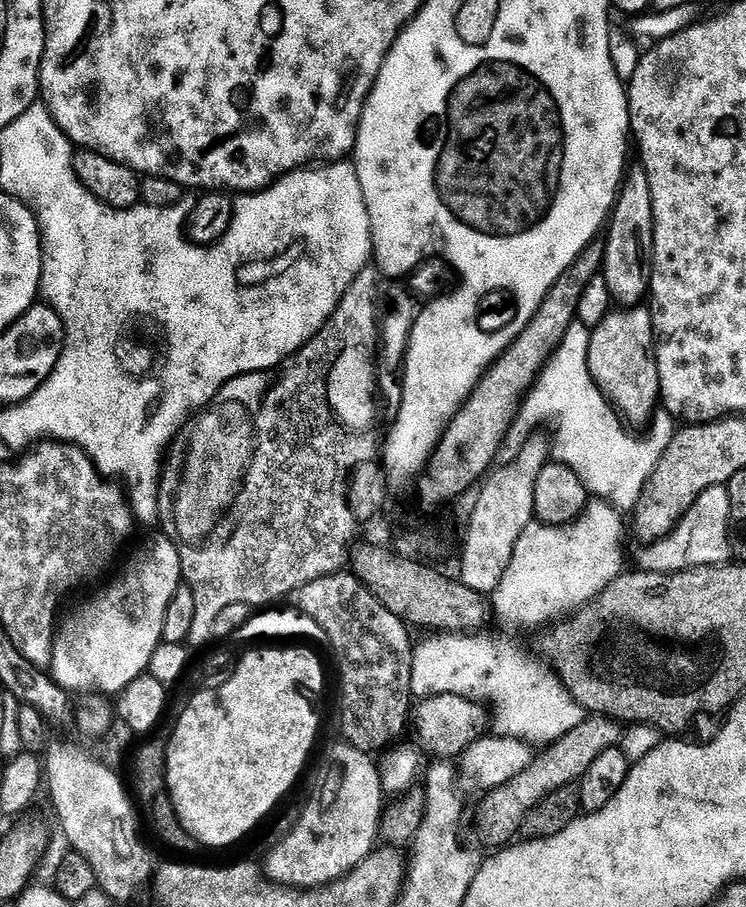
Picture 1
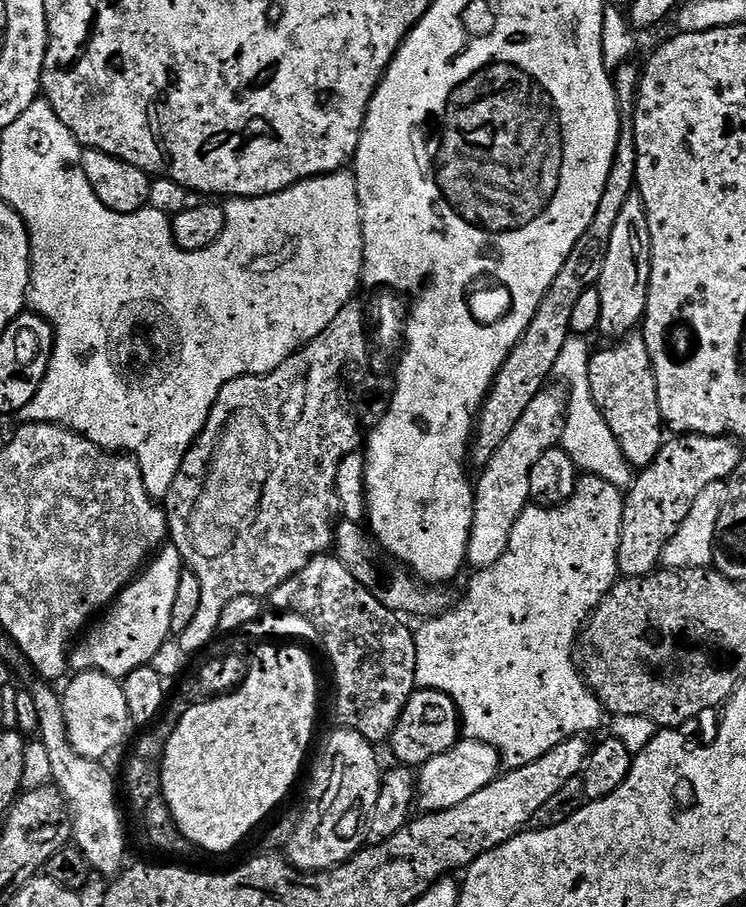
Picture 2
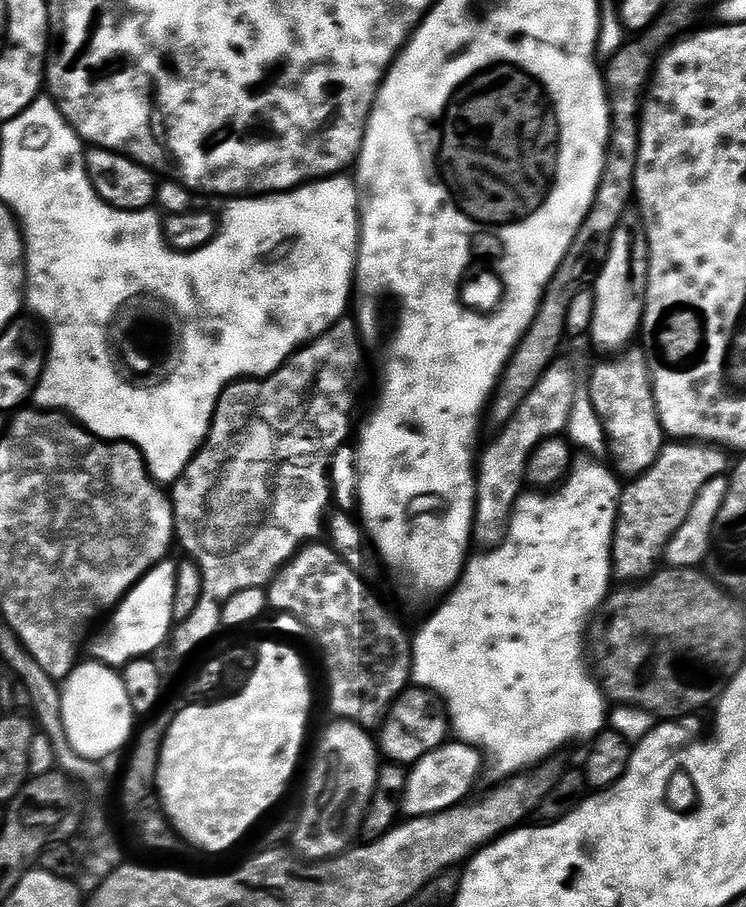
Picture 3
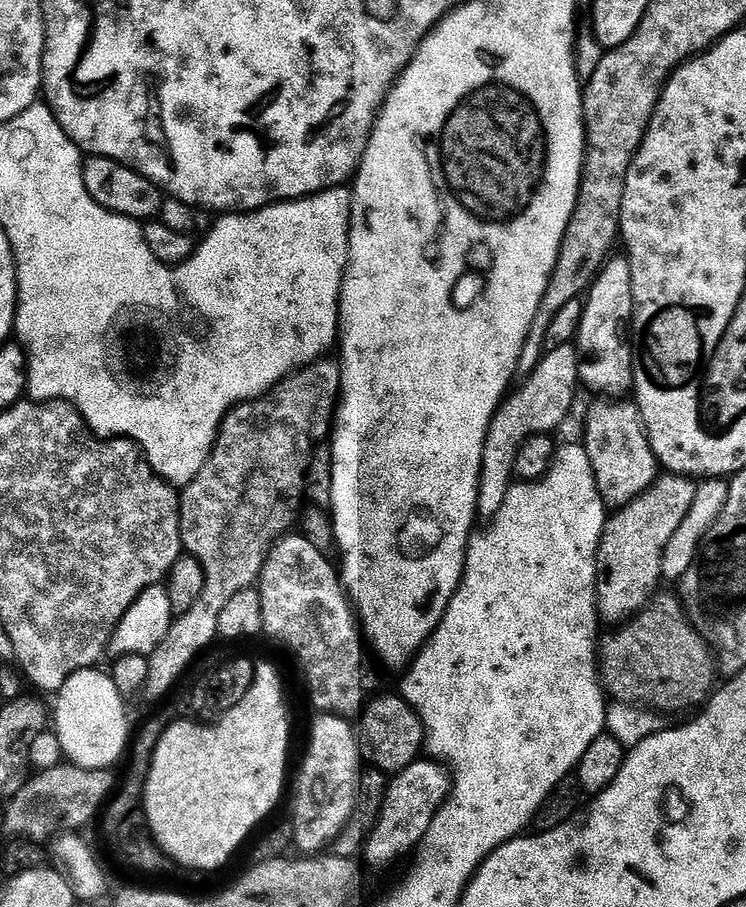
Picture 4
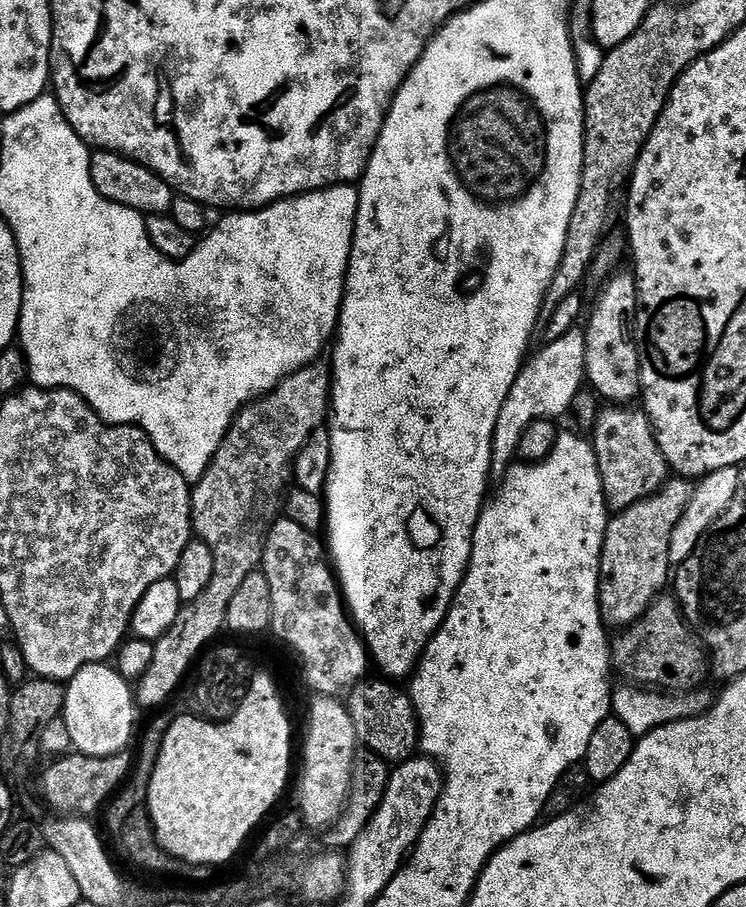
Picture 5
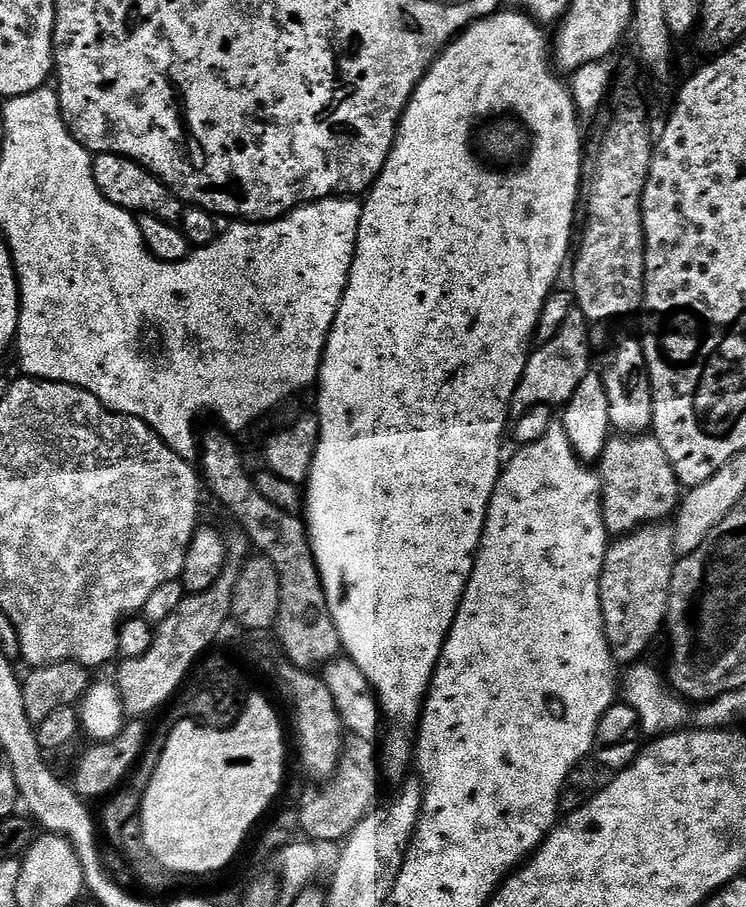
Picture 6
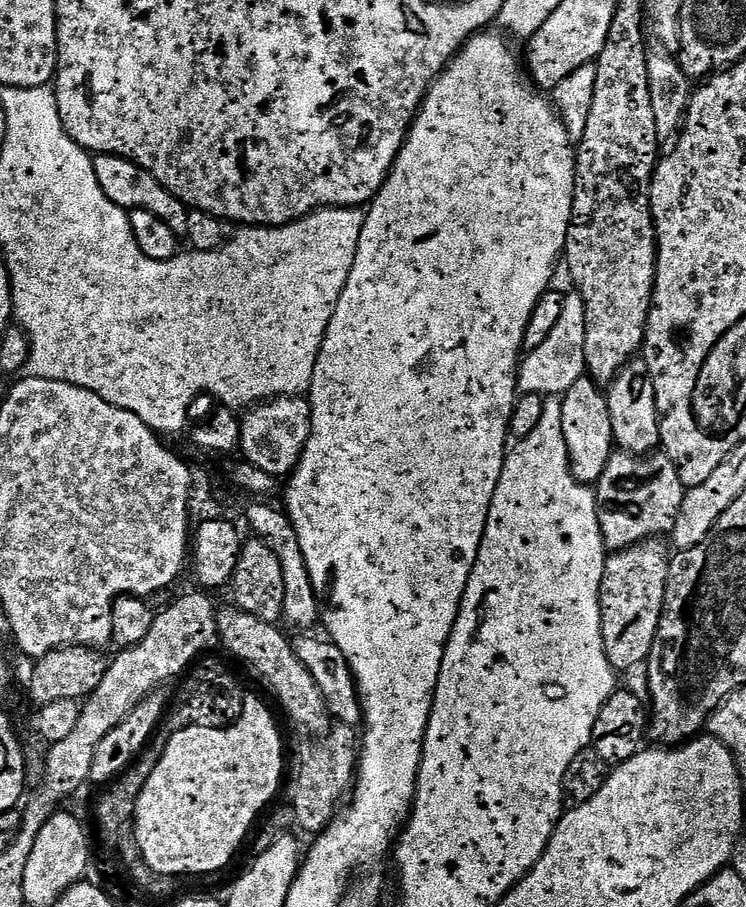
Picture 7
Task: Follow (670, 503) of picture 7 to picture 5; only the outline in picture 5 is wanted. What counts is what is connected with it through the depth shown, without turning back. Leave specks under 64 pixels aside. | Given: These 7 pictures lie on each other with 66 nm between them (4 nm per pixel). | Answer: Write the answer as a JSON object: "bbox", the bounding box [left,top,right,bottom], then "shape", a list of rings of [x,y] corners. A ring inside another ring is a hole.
{"bbox":[594,406,670,510],"shape":[[[612,406],[609,407],[609,412],[601,411],[598,419],[594,425],[594,431],[596,431],[596,440],[594,439],[594,447],[596,450],[596,457],[598,458],[598,470],[600,471],[600,477],[602,478],[602,486],[604,487],[604,499],[608,502],[609,509],[612,510],[627,510],[640,503],[642,500],[647,500],[659,493],[663,489],[664,485],[668,483],[670,479],[670,469],[666,458],[662,454],[662,450],[658,446],[656,441],[656,433],[652,431],[652,421],[648,419],[647,415],[643,411],[637,410],[637,412],[628,412],[632,410],[623,410],[621,407]]]}

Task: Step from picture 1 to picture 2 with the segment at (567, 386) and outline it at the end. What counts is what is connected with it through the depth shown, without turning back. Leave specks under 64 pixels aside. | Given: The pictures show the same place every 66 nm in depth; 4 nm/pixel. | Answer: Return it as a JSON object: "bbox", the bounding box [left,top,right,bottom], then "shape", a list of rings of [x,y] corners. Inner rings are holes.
{"bbox":[558,338,634,490],"shape":[[[576,338],[569,339],[567,343],[566,355],[558,368],[559,374],[566,383],[576,384],[572,388],[572,401],[568,400],[566,404],[566,427],[562,439],[564,451],[581,473],[602,478],[621,490],[627,489],[634,479],[634,469],[622,454],[612,431],[606,426],[604,415],[592,400],[592,387],[588,384],[586,352],[584,356]]]}

